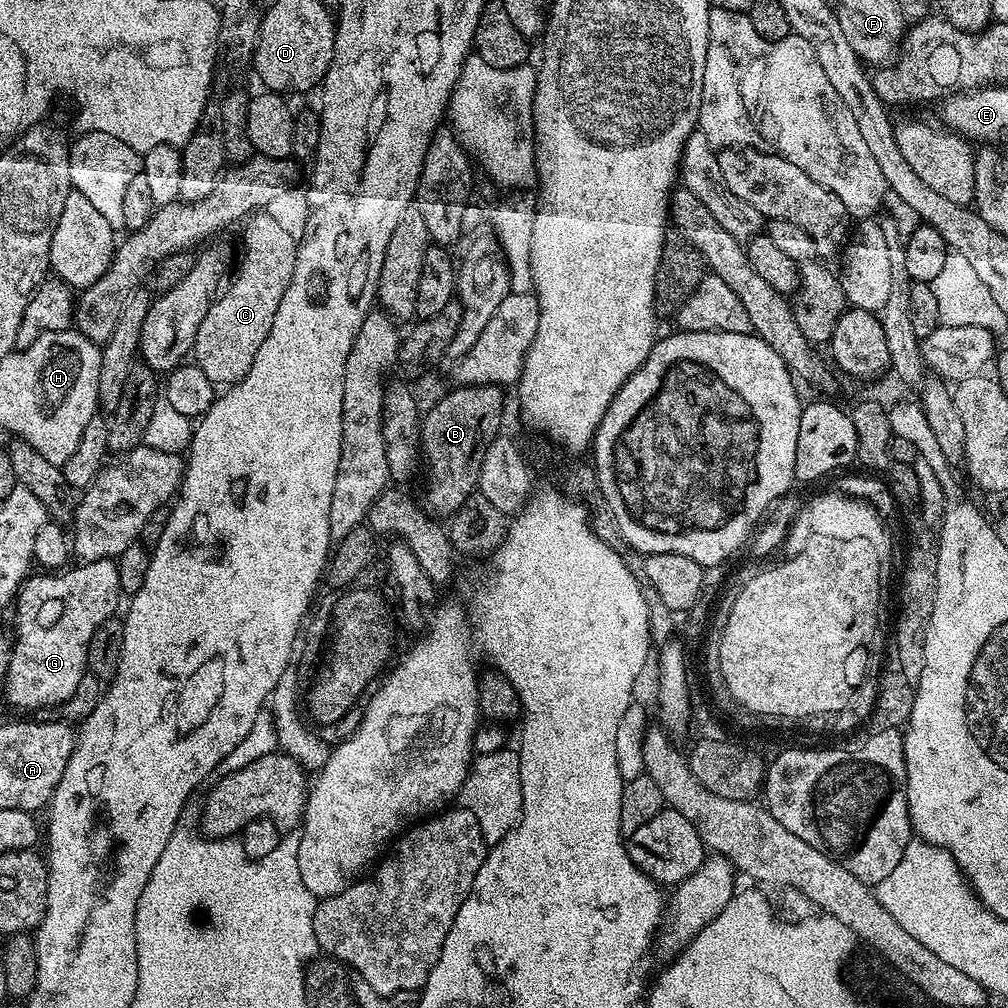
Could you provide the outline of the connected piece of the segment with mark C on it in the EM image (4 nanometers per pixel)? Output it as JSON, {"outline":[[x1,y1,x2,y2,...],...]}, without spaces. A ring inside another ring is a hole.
{"outline":[[253,214,247,217,244,228,244,257,240,269,231,277,232,285,225,287,212,301,206,318,198,326,194,345,194,362,217,386,237,384,250,370,258,346,266,342,274,314,278,314,278,302,290,286,296,261,297,237,284,229,280,220,268,214]]}

